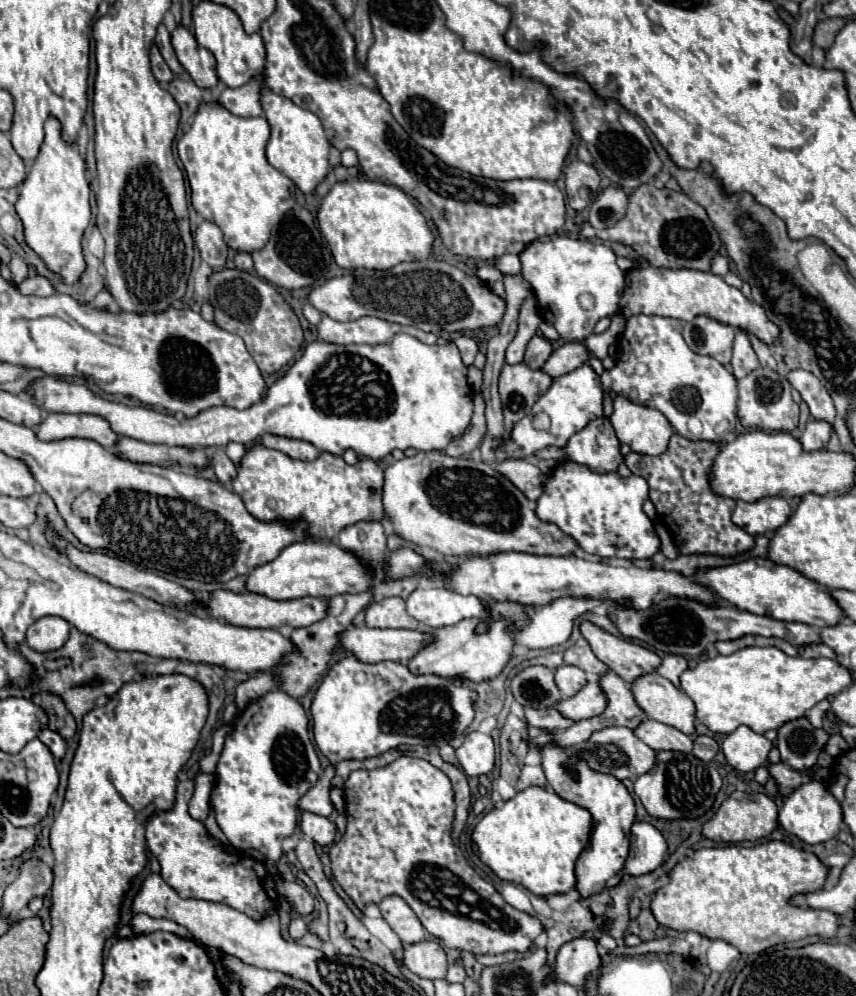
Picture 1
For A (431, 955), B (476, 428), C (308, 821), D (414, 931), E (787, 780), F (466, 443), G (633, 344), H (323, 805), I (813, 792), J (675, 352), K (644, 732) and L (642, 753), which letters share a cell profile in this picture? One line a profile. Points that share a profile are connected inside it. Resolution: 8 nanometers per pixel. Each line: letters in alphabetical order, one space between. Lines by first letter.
A
B F
C
D
E
G J
H
I
K
L

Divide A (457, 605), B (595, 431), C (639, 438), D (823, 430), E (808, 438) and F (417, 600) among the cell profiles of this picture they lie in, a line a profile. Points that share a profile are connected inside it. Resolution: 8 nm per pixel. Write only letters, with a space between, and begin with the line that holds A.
A F
B
C
D E

